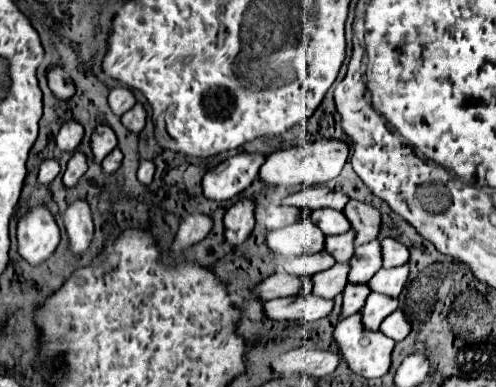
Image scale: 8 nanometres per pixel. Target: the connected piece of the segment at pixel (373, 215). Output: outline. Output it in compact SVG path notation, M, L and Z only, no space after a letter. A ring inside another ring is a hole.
M349 200L343 212L351 220L351 228L357 232L355 246L371 242L379 236L381 214L375 206L367 204L367 202L359 202L359 200Z

